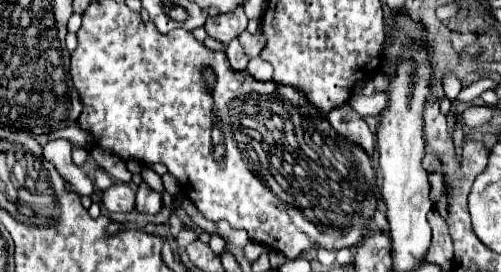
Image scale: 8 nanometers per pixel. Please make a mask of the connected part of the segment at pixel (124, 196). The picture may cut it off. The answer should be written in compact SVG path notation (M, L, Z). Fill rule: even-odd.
M113 184L103 192L103 206L109 212L133 212L135 210L135 192L127 184Z

